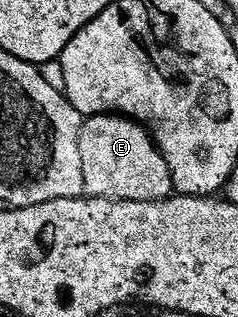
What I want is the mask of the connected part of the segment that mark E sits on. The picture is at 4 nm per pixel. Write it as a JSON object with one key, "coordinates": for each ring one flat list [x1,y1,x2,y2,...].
{"coordinates":[[93,114,80,124,78,152,82,156,84,194,90,198,118,198,157,202,173,197,170,168,151,134,139,122,118,114]]}

